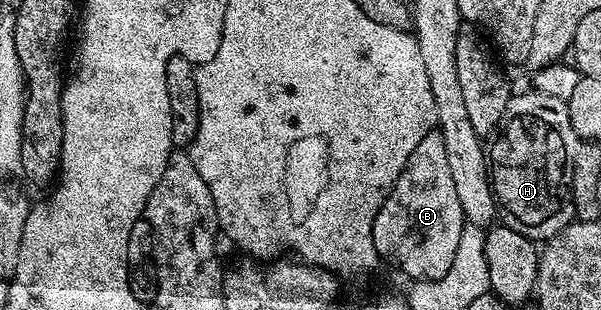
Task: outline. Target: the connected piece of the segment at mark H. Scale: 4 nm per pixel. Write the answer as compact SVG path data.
M536 90L517 92L510 97L502 120L492 137L493 145L488 145L487 159L494 197L500 211L506 212L503 224L511 231L518 231L531 241L544 242L562 231L574 219L573 191L569 183L578 139L571 126L569 105L566 101Z

